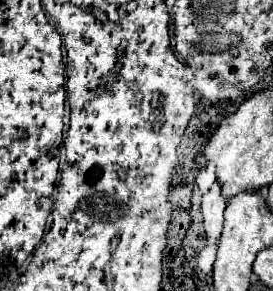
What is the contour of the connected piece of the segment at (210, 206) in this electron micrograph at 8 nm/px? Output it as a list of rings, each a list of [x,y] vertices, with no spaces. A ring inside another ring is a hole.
[[[216,180],[212,188],[202,196],[202,214],[204,214],[204,228],[206,228],[206,238],[208,244],[218,242],[222,224],[224,224],[224,208],[226,208],[226,198],[222,196],[222,186]]]

